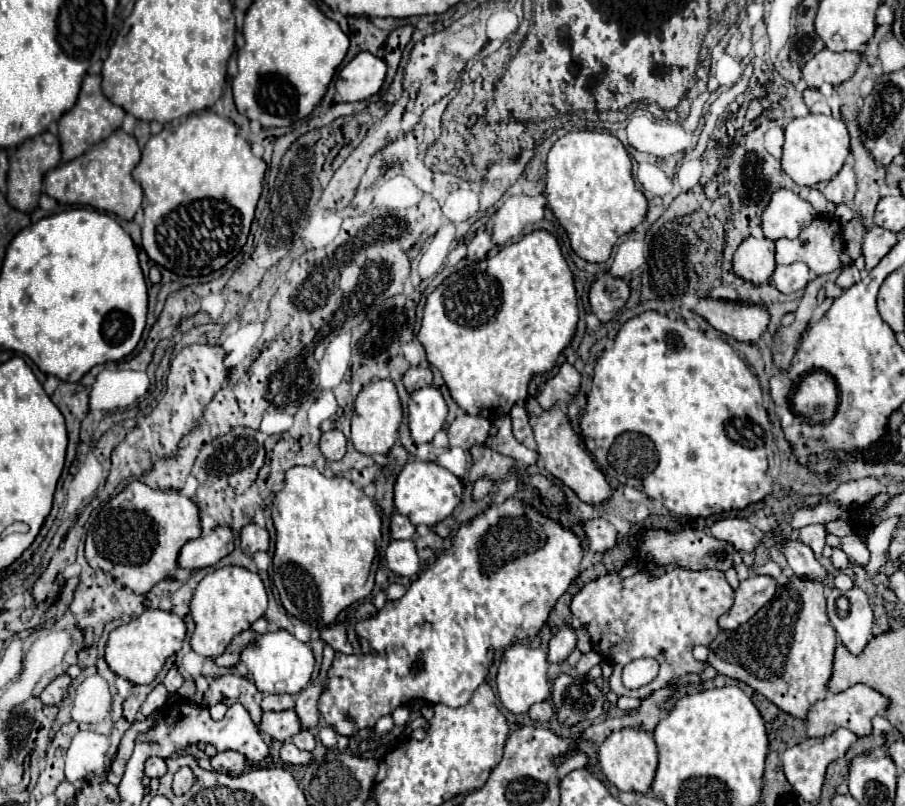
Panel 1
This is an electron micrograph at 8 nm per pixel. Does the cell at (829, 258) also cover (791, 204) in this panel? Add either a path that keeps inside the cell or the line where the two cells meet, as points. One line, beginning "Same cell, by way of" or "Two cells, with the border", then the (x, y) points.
Two cells, with the border (775, 242), (782, 238), (792, 239), (799, 237), (801, 231), (803, 231), (805, 227), (811, 225), (811, 223), (818, 216)

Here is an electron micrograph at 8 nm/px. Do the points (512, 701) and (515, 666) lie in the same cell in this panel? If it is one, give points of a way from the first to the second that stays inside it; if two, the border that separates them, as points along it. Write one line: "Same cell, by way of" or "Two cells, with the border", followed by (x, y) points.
Same cell, by way of (515, 684)

